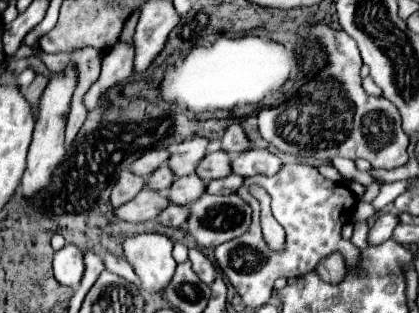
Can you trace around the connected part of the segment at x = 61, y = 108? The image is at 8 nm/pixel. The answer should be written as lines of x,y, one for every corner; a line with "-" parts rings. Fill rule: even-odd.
74,63
66,65
66,69
62,73
48,75
48,85
38,103
38,119
36,119
34,137
32,137
32,143
28,149
26,171
24,171
22,183
20,183
20,191
24,197
32,197
42,187
46,187
56,165
64,159
64,153
66,153
64,151
64,131
66,131
66,121
70,115
70,99
76,89
76,83
78,83
78,71
76,71

